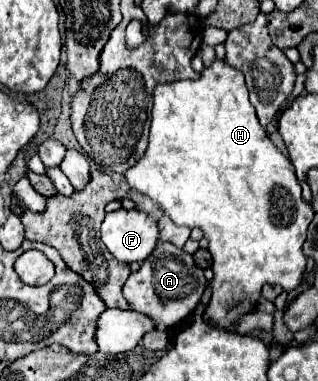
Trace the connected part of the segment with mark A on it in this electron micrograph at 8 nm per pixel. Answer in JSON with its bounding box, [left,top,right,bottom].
[124,241,204,327]

